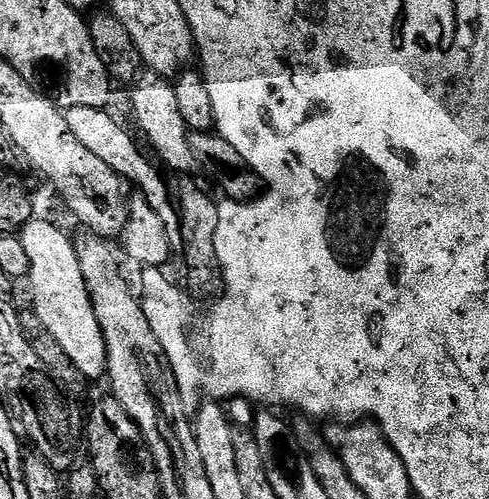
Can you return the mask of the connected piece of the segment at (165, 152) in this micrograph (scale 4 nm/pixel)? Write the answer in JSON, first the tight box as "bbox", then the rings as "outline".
{"bbox":[129,69,197,173],"outline":[[[148,69],[142,70],[131,84],[133,96],[129,103],[133,106],[133,119],[139,130],[145,134],[147,142],[153,146],[153,151],[173,171],[189,173],[197,167],[195,153],[191,153],[189,144],[190,130],[179,113],[179,105],[175,101],[173,83],[166,76]]]}

